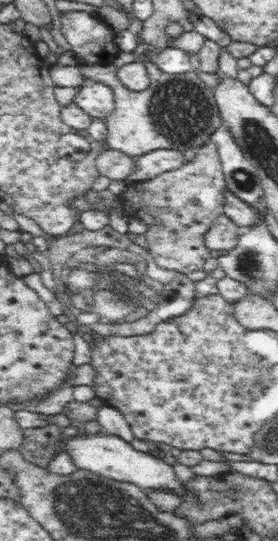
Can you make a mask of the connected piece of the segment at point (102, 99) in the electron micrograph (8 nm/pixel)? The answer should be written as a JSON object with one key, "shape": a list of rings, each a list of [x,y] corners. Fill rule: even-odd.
{"shape":[[[90,81],[76,91],[73,101],[93,118],[105,120],[114,111],[116,98],[108,84]]]}

